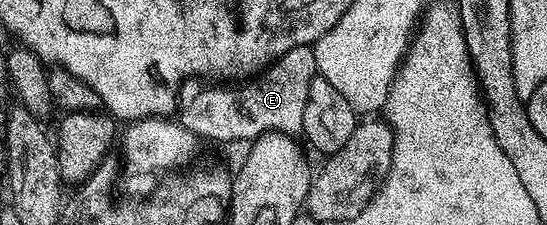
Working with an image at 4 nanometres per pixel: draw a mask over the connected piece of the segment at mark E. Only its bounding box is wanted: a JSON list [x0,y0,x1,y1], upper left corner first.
[178,44,316,144]

